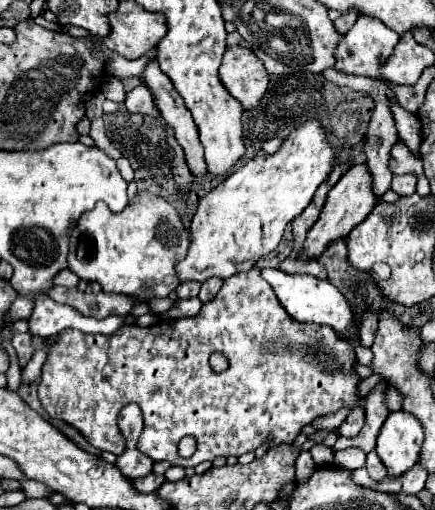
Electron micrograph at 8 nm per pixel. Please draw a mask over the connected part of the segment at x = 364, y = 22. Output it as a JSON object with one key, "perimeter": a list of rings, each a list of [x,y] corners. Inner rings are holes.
{"perimeter":[[[360,17],[354,27],[342,37],[342,43],[338,43],[336,51],[334,51],[334,69],[346,75],[364,75],[364,77],[372,77],[372,79],[382,79],[390,85],[388,79],[382,77],[380,67],[390,59],[390,55],[394,53],[396,43],[400,41],[400,37],[388,29],[382,21],[374,19],[374,17]]]}

